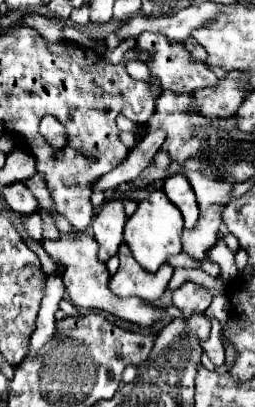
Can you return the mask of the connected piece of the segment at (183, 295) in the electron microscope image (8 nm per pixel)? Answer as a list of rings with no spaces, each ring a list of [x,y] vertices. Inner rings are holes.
[[[185,283],[183,287],[173,291],[173,305],[179,307],[185,317],[203,315],[205,309],[209,307],[209,299],[211,295],[197,283]]]

